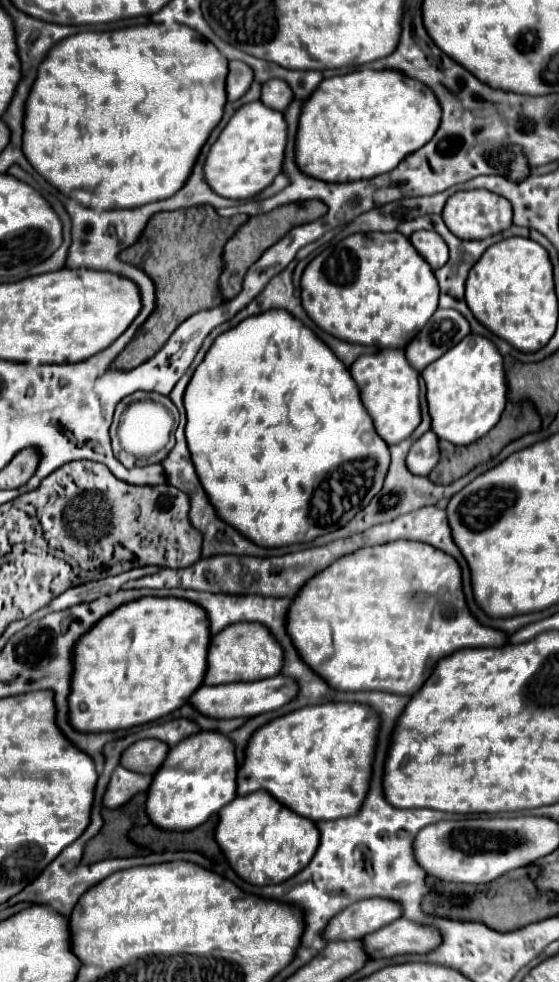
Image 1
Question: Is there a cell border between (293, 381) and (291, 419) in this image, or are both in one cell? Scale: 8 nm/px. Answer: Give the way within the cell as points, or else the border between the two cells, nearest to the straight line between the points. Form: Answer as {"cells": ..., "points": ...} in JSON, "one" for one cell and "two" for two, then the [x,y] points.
{"cells":"one","points":[[300,392]]}

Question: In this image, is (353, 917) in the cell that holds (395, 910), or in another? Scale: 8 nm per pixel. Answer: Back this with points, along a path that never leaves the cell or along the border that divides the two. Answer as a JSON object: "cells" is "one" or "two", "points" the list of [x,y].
{"cells":"one","points":[[374,911]]}

